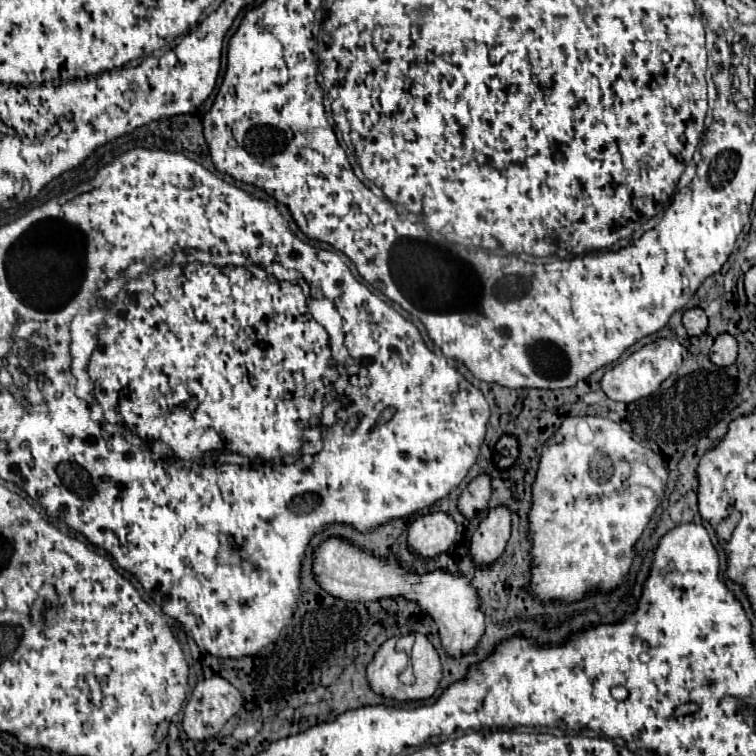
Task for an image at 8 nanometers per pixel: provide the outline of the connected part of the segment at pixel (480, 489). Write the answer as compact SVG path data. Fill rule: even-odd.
M478 475L462 491L456 505L464 517L472 519L476 513L480 513L488 507L488 499L490 499L490 479L486 475Z

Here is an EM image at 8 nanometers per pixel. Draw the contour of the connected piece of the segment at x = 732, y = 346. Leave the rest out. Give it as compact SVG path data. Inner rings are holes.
M722 333L716 337L712 349L710 349L710 361L718 367L728 367L736 361L738 355L738 343L732 335Z

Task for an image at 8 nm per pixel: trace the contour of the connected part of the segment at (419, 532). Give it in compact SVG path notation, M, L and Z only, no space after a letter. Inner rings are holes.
M446 513L418 517L408 529L408 549L424 559L434 559L454 545L456 523Z

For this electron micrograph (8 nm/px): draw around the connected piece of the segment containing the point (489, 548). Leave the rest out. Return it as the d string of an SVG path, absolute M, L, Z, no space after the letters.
M506 507L490 509L488 517L470 537L468 555L478 567L490 567L500 555L510 537L510 511Z

